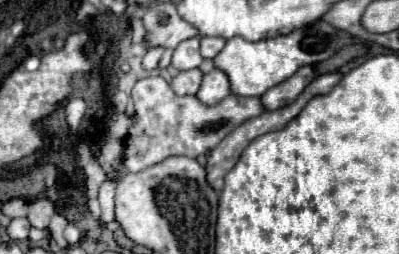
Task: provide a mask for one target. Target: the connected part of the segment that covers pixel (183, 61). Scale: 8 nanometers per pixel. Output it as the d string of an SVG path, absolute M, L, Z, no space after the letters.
M198 37L182 41L172 53L172 67L176 67L178 71L200 67L202 61L204 59L200 55L200 39Z

